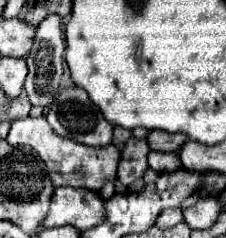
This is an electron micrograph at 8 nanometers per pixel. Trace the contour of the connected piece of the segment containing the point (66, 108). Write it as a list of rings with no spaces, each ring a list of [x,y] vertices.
[[[77,85],[63,89],[55,97],[47,121],[55,131],[59,131],[57,135],[77,139],[91,147],[105,147],[113,139],[113,125],[105,121],[87,91]]]

